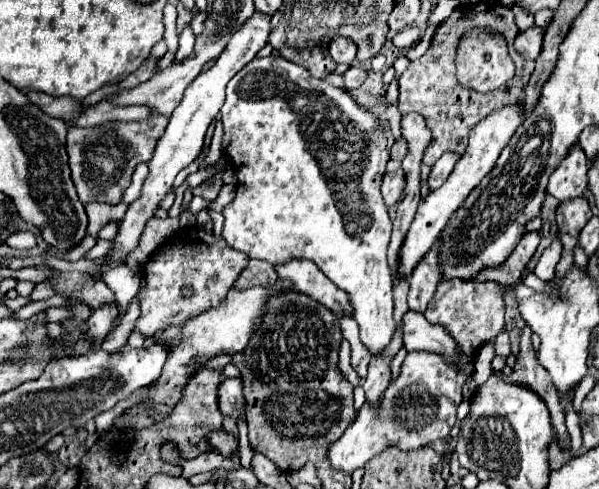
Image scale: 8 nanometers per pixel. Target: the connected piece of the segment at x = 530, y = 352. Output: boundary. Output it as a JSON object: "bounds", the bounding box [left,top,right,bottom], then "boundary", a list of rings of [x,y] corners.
{"bounds":[497,327,570,451],"boundary":[[[524,327],[522,337],[520,337],[520,355],[514,367],[514,373],[505,377],[501,372],[497,372],[500,378],[508,383],[516,383],[516,385],[528,385],[528,389],[532,389],[534,393],[538,393],[538,397],[546,403],[548,411],[550,411],[550,419],[552,425],[556,429],[556,439],[562,451],[570,451],[570,437],[564,425],[564,407],[560,401],[560,395],[556,391],[556,387],[552,385],[552,379],[548,377],[548,371],[540,365],[534,349],[532,349],[532,341],[530,341],[532,331],[528,327]]]}

